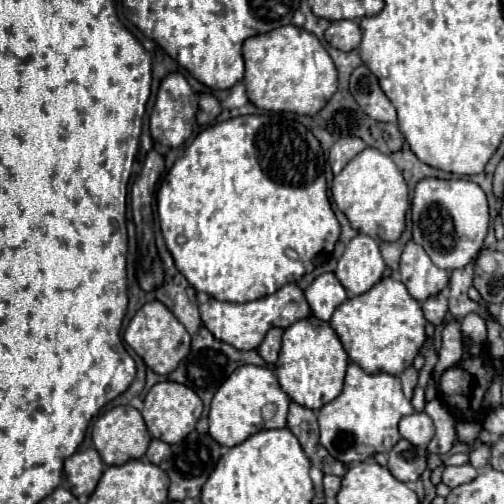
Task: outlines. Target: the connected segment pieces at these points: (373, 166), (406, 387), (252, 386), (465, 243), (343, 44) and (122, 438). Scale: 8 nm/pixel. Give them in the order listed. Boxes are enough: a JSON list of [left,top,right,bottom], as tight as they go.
[[331,147,409,243],[399,367,417,399],[209,365,289,447],[411,179,489,271],[325,21,361,51],[91,405,151,465]]

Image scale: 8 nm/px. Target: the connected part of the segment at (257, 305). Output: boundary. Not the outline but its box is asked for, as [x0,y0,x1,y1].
[199,283,311,351]

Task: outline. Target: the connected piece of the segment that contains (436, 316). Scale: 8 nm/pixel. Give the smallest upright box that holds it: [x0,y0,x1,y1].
[421,293,447,325]

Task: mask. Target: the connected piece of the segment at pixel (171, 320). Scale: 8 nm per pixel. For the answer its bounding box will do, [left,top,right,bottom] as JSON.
[123,301,191,375]

